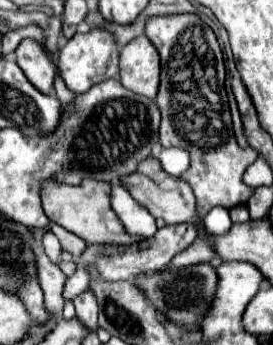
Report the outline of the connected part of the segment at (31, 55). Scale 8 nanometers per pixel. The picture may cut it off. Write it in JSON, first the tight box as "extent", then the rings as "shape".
{"extent":[17,39,55,93],"shape":[[[25,39],[17,51],[17,65],[21,67],[21,71],[25,73],[25,77],[37,87],[41,89],[41,93],[51,93],[53,87],[53,77],[55,77],[55,67],[49,61],[49,57],[45,55],[45,51],[41,49],[41,45],[33,39]]]}

